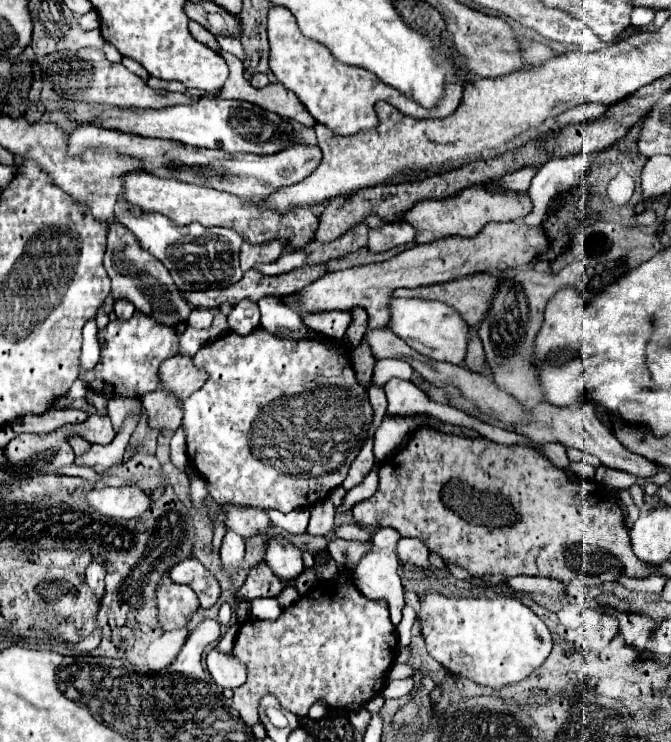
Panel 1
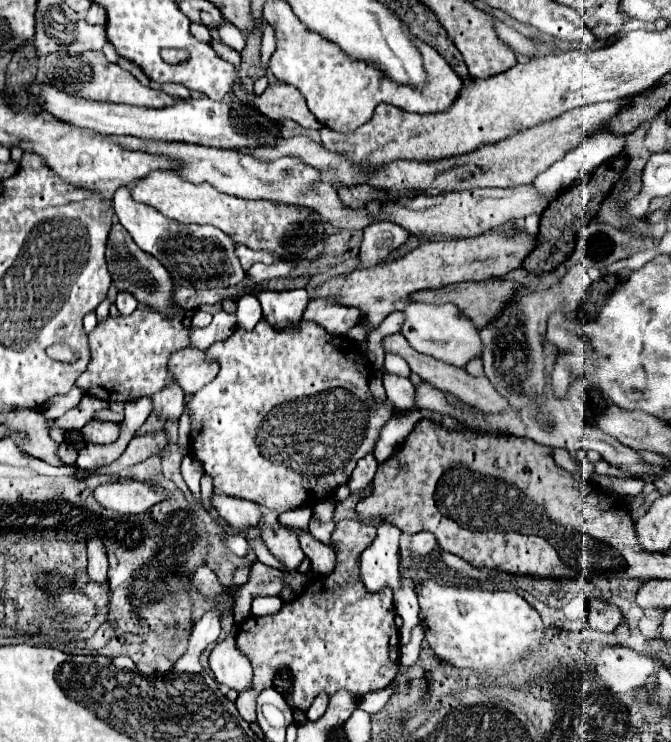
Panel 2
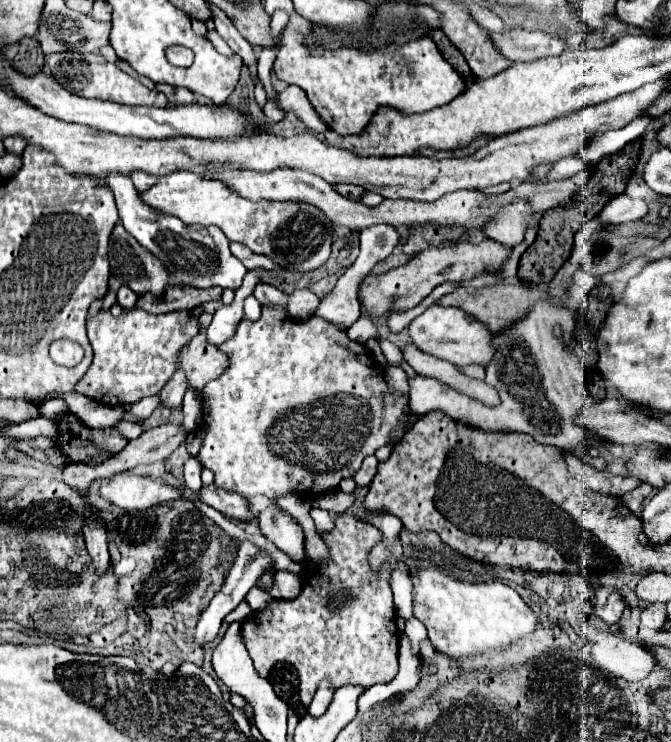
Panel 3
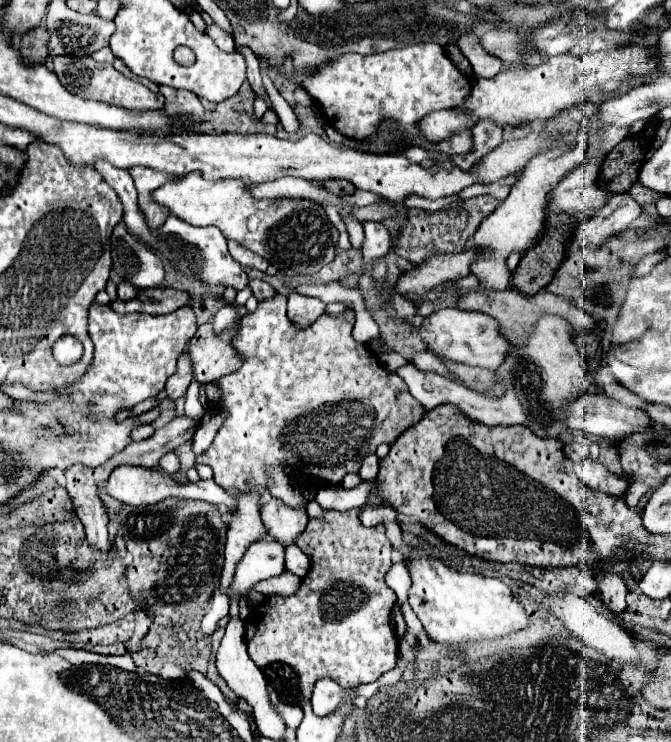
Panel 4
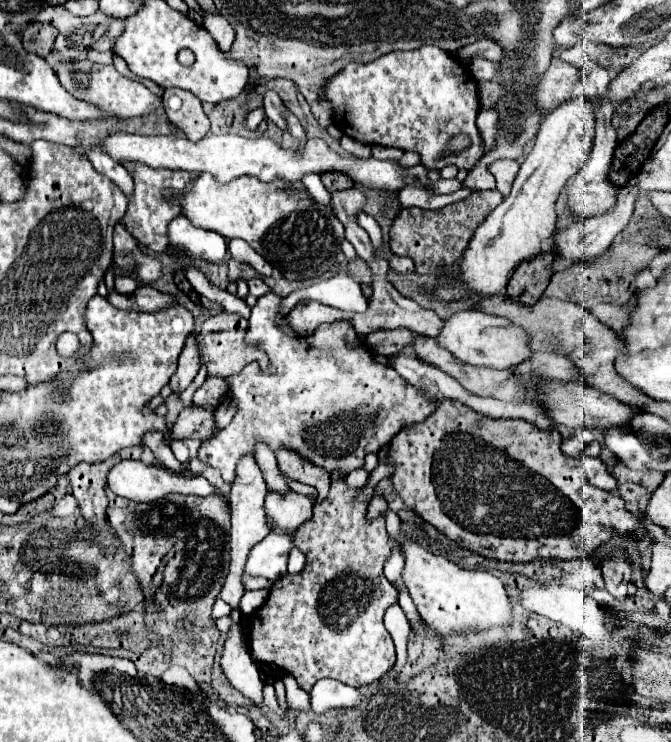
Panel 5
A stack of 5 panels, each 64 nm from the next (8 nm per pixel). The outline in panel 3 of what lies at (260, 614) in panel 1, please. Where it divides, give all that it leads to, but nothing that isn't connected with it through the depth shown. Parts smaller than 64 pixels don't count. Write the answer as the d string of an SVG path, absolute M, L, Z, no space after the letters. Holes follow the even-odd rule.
M252 588L246 596L246 602L248 606L252 608L252 612L260 612L260 610L266 610L276 598L272 598L268 592L260 590L260 588Z

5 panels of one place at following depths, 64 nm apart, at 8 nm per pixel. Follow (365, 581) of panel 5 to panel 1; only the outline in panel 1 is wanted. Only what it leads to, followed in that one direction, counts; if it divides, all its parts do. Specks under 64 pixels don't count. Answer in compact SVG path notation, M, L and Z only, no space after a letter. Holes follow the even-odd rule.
M348 524L348 526L340 526L336 528L336 536L344 538L344 540L360 540L360 542L368 542L368 530L360 528L358 524ZM338 574L334 580L320 580L308 594L300 596L290 608L284 608L278 620L248 618L240 624L234 640L234 656L246 664L248 680L234 690L232 708L240 712L248 726L260 722L258 704L262 696L272 694L280 706L299 717L308 715L310 706L324 700L332 710L356 712L366 706L368 700L380 694L388 680L388 670L394 664L394 650L398 648L396 628L390 622L390 614L384 602L364 598L350 576Z

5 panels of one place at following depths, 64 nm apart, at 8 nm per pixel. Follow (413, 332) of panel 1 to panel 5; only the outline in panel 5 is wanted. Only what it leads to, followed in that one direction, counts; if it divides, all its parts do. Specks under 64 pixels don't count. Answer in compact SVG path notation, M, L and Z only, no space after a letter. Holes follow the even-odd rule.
M462 310L456 314L450 314L442 320L440 334L434 338L442 348L452 352L460 362L472 364L472 366L488 366L496 370L512 368L526 360L530 356L528 348L528 336L522 328L516 328L506 318L490 316L480 310Z

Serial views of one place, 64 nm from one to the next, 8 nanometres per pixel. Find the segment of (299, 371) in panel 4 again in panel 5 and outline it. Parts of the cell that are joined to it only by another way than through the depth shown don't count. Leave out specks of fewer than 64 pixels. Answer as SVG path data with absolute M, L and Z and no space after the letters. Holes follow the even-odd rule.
M274 292L260 296L248 318L248 334L244 338L248 346L256 346L266 352L274 372L266 374L256 362L252 362L240 374L226 378L228 394L236 404L236 414L218 436L198 450L198 458L216 468L226 484L236 480L236 466L240 458L254 454L258 442L264 442L272 452L278 448L288 448L330 474L344 472L346 476L348 472L362 468L364 456L378 452L404 426L412 422L424 422L436 410L436 404L428 402L420 392L416 392L416 388L400 378L394 368L378 364L366 346L350 346L350 342L356 342L356 332L348 320L326 322L320 324L310 336L296 336L284 330L282 322L286 316L278 310L280 304L282 298Z

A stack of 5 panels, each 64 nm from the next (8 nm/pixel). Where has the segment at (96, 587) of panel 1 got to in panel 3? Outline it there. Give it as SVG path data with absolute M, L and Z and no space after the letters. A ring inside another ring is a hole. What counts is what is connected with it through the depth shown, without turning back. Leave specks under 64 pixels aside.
M90 522L84 526L84 538L86 538L86 548L92 558L92 566L96 574L104 574L110 566L110 556L106 548L106 530L102 522Z

